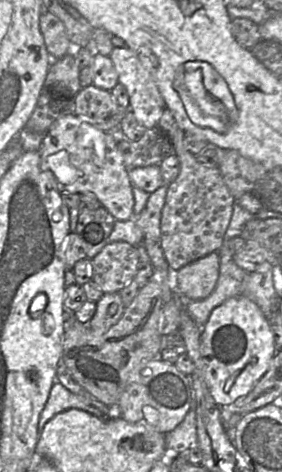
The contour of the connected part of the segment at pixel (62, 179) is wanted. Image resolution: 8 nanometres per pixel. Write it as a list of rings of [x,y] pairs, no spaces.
[[[76,114],[58,118],[44,134],[39,150],[42,180],[60,193],[93,193],[116,220],[135,217],[133,186],[118,149],[120,138],[120,131],[103,131]]]

